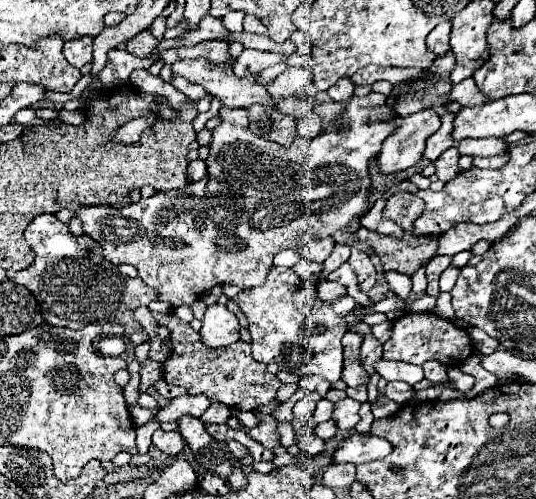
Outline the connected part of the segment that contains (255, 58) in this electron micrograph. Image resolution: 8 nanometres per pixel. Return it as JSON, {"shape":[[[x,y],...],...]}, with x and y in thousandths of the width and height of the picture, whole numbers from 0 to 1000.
{"shape":[[[455,100],[437,132],[440,152],[455,156],[463,148],[481,148],[485,140],[511,132],[519,124],[530,124],[537,112],[534,108],[507,108],[507,104],[485,104],[485,100]]]}

